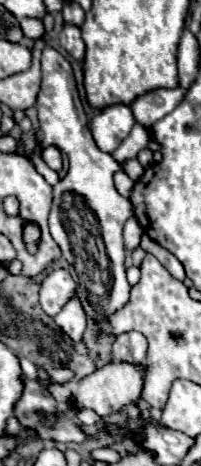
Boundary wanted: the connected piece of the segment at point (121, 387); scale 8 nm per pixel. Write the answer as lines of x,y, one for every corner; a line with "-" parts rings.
108,363
78,381
74,401
100,417
116,413
122,405
140,399
142,369
142,365

